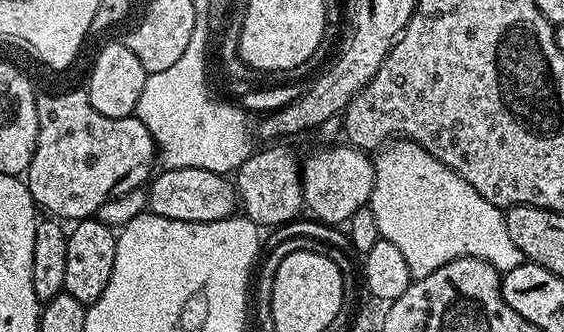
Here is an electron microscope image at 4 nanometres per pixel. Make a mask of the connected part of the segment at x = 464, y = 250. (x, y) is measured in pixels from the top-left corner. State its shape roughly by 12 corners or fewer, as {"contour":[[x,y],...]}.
{"contour":[[413,140],[372,161],[368,207],[414,280],[524,263],[503,209]]}

